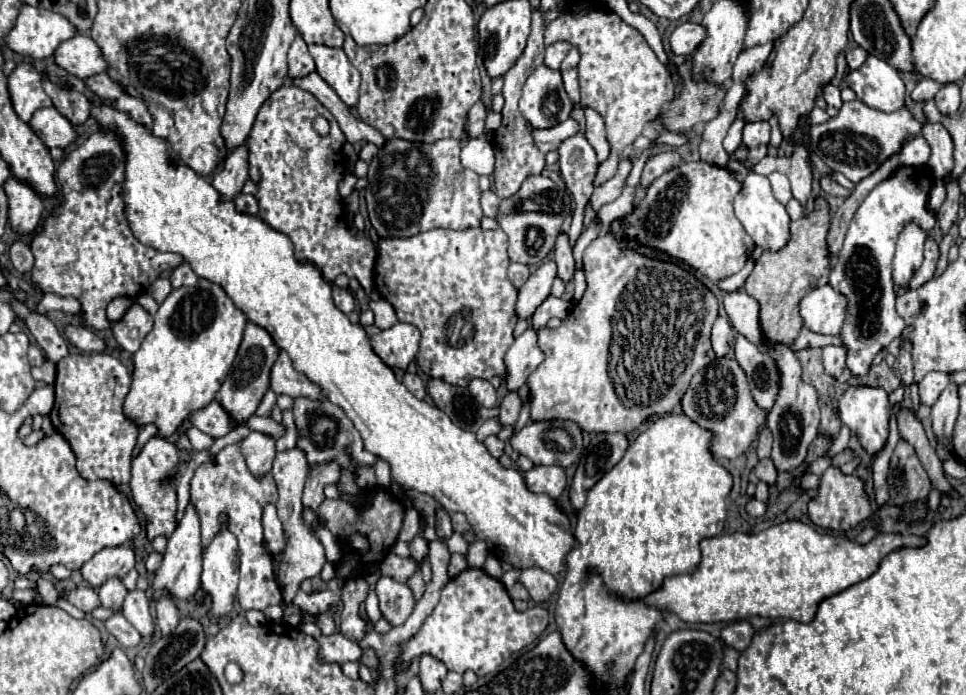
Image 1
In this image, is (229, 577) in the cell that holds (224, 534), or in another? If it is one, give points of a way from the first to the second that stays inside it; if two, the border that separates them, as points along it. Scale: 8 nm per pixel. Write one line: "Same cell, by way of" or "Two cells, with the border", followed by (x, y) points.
Same cell, by way of (224, 553)

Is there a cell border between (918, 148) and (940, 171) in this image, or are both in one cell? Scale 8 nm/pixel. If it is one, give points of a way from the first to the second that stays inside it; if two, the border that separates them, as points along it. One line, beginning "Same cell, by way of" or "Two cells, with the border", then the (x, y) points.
Two cells, with the border (921, 134), (923, 135), (923, 137), (925, 137), (927, 143), (929, 143), (929, 145), (931, 146), (931, 156), (926, 166)

